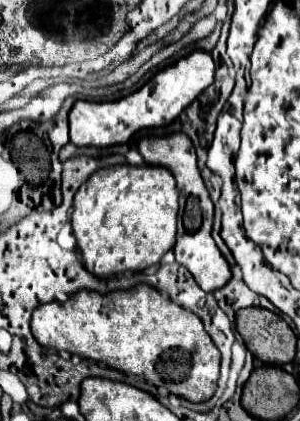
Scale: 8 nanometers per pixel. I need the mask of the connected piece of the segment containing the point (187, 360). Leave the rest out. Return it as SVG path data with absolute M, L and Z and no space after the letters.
M143 283L127 291L113 291L105 295L95 291L81 291L67 303L51 301L43 307L37 307L31 319L31 333L45 347L69 351L83 359L105 363L121 373L143 377L147 383L155 387L165 387L169 389L169 393L175 393L191 403L209 401L217 389L221 353L203 329L201 319L195 313L175 305L171 299L163 297L157 289Z

